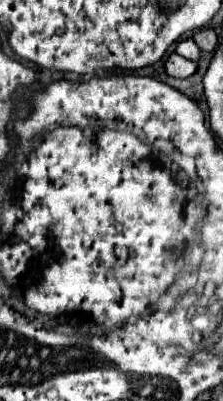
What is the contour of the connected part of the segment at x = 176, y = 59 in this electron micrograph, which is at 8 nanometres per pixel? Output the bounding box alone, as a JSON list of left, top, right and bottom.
[165,53,197,79]

